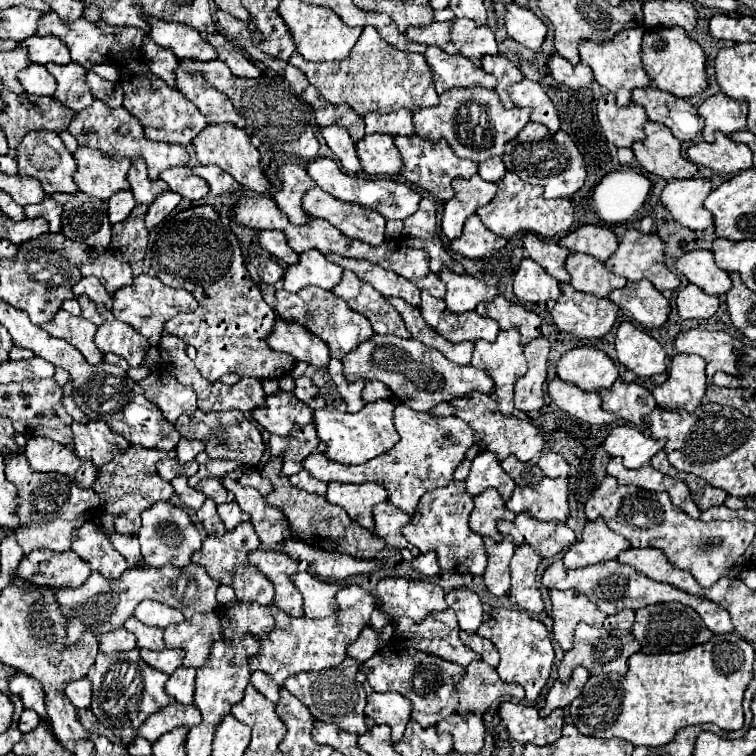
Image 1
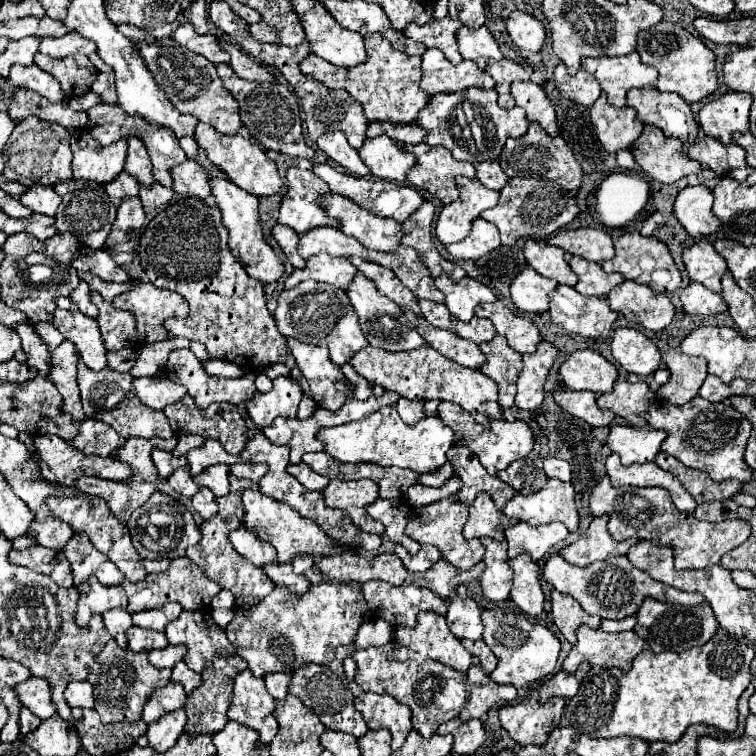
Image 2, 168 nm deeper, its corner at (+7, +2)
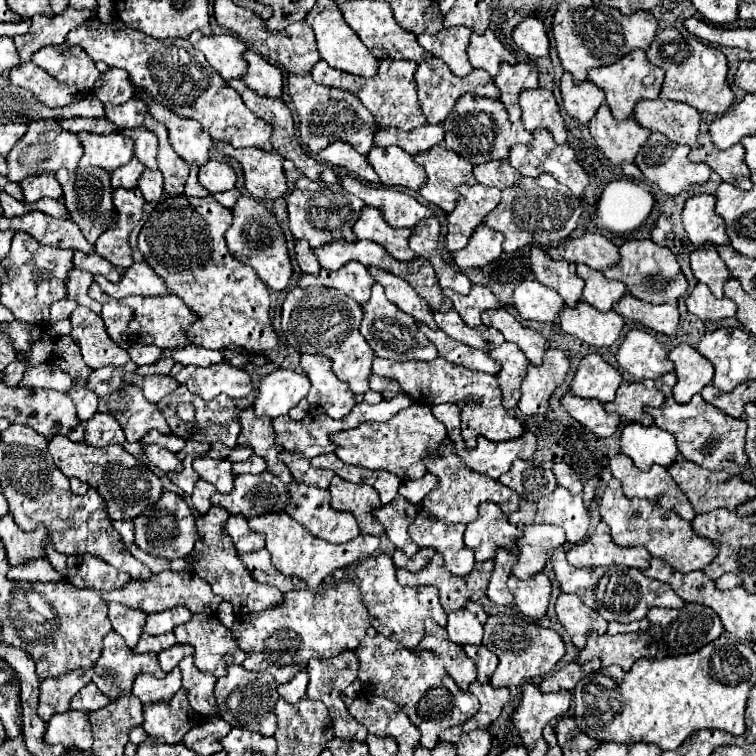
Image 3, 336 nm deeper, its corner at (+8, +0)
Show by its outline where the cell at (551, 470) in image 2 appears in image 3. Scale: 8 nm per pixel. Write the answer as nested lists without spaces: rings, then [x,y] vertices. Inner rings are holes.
[[[564,462],[554,464],[554,468],[552,468],[552,470],[554,470],[554,474],[556,474],[558,486],[568,488],[574,496],[582,492],[582,482],[580,482],[580,478],[574,474],[574,470],[572,470],[568,464],[564,464]]]

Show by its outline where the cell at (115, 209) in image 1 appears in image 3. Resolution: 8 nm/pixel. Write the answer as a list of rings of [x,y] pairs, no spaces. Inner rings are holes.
[[[130,160],[128,164],[116,168],[116,172],[112,172],[112,188],[136,188],[140,174],[144,172],[144,164],[140,164],[140,160]]]

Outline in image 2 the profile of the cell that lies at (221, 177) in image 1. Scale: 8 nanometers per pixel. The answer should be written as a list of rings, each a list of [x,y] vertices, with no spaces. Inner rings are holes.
[[[213,178],[211,180],[211,194],[215,196],[217,206],[221,208],[223,214],[223,224],[229,230],[229,248],[231,254],[243,264],[243,268],[247,270],[247,274],[263,284],[269,282],[277,282],[283,276],[283,262],[279,260],[279,256],[271,250],[271,246],[265,242],[263,232],[261,232],[261,224],[259,224],[259,216],[257,216],[257,196],[241,190],[239,186],[235,186],[229,180],[223,178]]]

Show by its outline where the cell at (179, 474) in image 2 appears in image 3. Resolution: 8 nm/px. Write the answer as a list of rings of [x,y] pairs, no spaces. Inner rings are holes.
[[[187,456],[182,460],[182,464],[184,464],[182,472],[176,472],[176,474],[170,474],[170,476],[168,476],[168,478],[170,478],[176,486],[180,486],[186,494],[192,494],[192,488],[194,488],[194,484],[196,484],[196,480],[200,478],[200,476],[194,472],[192,462],[193,458]]]

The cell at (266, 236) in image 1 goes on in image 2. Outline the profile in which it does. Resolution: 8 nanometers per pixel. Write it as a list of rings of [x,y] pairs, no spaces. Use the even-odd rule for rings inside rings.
[[[275,224],[273,230],[271,230],[273,238],[277,240],[277,244],[281,246],[283,254],[289,258],[289,262],[293,264],[293,268],[303,268],[305,266],[305,260],[297,254],[297,232],[295,230],[289,230],[289,226],[281,226],[281,224]]]

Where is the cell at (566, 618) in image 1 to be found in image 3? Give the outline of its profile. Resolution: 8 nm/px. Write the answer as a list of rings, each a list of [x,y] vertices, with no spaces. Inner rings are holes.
[[[560,594],[556,600],[556,614],[562,626],[568,630],[572,642],[582,650],[588,638],[588,632],[606,632],[608,622],[592,608],[584,606],[578,596]]]

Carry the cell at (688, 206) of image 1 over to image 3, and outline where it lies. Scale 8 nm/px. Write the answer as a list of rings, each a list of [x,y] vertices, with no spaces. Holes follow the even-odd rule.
[[[710,194],[692,196],[682,212],[682,222],[688,238],[694,246],[710,244],[730,244],[724,228],[724,220],[714,212],[716,198]]]

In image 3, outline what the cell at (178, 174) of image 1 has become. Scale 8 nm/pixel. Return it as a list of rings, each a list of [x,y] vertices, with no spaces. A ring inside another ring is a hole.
[[[208,160],[198,172],[198,180],[212,194],[214,192],[226,192],[226,190],[232,190],[236,186],[236,172],[226,162]]]

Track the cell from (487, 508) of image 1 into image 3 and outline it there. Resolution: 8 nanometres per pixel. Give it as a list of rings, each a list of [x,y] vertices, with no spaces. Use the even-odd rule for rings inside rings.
[[[484,502],[478,508],[478,518],[466,524],[464,542],[474,550],[476,562],[486,562],[494,560],[498,548],[516,554],[516,538],[520,538],[520,532],[524,532],[524,526],[510,524],[496,504]]]

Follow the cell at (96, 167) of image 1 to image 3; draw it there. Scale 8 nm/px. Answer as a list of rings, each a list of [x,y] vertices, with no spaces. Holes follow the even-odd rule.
[[[80,132],[78,138],[84,146],[80,168],[100,166],[112,172],[132,160],[134,140],[124,134],[114,132],[106,136],[106,134],[94,134],[94,132]]]

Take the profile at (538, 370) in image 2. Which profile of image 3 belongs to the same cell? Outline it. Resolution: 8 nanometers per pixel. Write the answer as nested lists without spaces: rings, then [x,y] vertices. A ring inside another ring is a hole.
[[[548,350],[544,354],[542,366],[528,368],[528,374],[522,382],[522,398],[518,402],[518,408],[528,416],[546,414],[550,396],[564,382],[568,372],[570,364],[566,360],[566,354],[560,350]]]

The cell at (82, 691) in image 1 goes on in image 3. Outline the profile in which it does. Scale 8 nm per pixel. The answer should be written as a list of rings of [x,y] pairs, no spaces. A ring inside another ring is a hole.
[[[88,684],[88,686],[84,686],[74,698],[72,698],[72,708],[74,710],[88,710],[88,712],[94,712],[94,710],[98,710],[98,708],[104,708],[104,706],[108,706],[110,704],[110,700],[108,700],[108,696],[104,696],[98,688],[96,688],[96,684]]]

